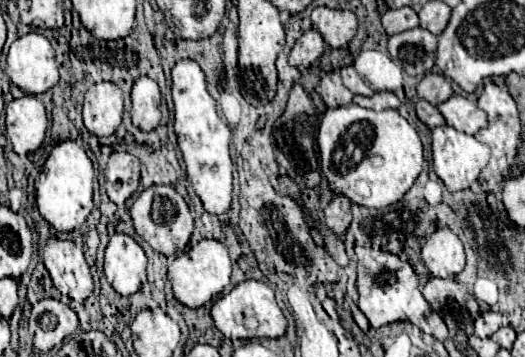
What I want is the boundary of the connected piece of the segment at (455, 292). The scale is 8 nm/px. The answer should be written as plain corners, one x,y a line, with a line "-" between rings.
432,277
424,285
422,295
444,319
452,337
456,331
466,331
468,335
472,333
472,323
480,315
480,311
476,299
468,293
464,285
454,279

